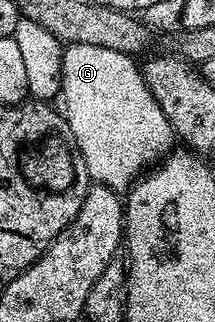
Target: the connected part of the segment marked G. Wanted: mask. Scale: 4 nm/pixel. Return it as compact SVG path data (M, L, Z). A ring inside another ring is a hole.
M75 44L66 46L61 57L63 112L90 180L126 192L151 161L164 158L174 148L173 128L130 54Z

